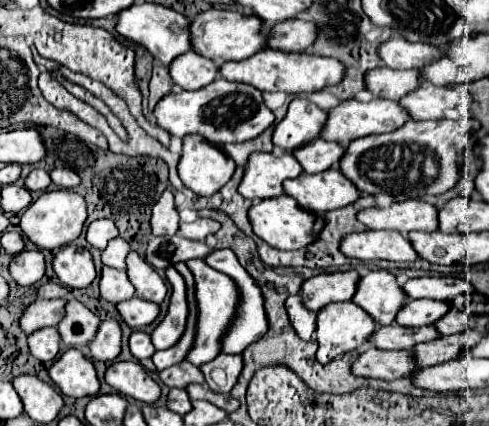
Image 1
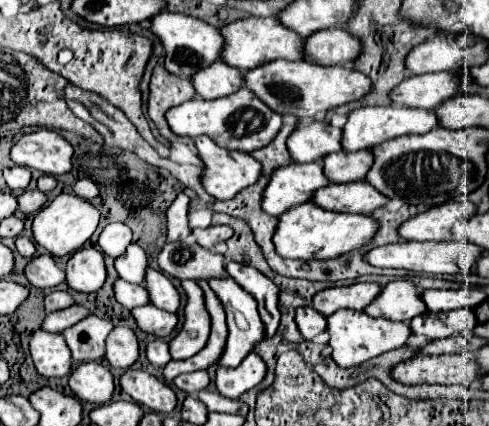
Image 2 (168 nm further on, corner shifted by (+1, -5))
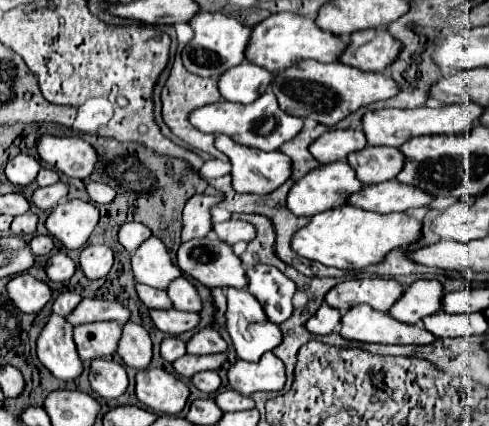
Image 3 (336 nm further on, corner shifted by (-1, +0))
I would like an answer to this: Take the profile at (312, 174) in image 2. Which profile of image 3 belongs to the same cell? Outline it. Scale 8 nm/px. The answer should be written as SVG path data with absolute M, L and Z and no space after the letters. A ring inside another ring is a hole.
M335 161L329 165L321 165L319 169L309 171L303 179L299 179L287 195L287 209L291 209L295 215L311 217L311 215L347 205L347 199L361 189L363 189L363 183L357 179L351 165L347 161Z

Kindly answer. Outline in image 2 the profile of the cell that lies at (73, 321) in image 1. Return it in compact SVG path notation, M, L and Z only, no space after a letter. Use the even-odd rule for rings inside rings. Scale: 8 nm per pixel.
M89 314L85 320L79 320L73 324L73 328L67 328L61 334L65 336L65 342L73 354L73 362L85 362L105 356L105 338L111 330L113 324L109 320Z

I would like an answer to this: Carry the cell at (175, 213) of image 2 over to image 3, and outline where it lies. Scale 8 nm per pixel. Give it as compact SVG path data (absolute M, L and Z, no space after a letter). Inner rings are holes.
M193 195L185 209L183 209L183 233L181 239L183 241L191 241L191 239L203 239L211 229L211 207L215 207L217 203L221 203L221 197L209 197L209 195Z

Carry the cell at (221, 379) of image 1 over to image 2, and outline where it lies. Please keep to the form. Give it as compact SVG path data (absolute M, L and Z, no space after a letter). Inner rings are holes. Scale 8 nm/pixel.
M251 352L247 360L243 360L237 368L219 366L215 372L215 386L217 392L225 398L239 398L249 388L257 386L265 376L263 360Z

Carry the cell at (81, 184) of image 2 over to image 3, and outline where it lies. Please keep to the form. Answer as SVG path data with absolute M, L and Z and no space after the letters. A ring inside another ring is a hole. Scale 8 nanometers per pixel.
M91 181L87 185L87 193L89 193L89 199L93 203L97 203L97 205L107 205L107 203L111 203L115 199L115 189L109 187L109 185L105 185L105 183Z

